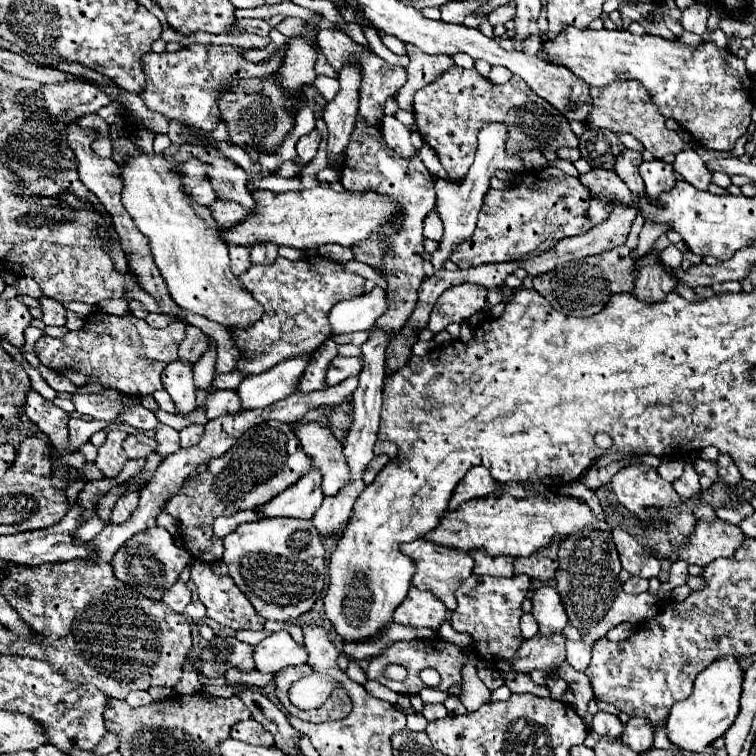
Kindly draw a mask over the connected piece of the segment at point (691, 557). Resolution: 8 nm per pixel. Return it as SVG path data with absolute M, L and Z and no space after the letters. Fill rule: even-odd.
M700 520L696 532L690 536L690 546L678 554L688 564L708 566L716 558L730 558L736 554L740 542L744 542L744 534L738 526L732 526L724 520L718 520L714 524Z

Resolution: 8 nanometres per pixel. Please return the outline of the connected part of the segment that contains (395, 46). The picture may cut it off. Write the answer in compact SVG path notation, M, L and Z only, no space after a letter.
M382 34L382 42L386 44L386 48L388 48L388 50L392 50L392 52L398 56L402 56L404 55L404 52L406 52L404 44L402 44L398 38L390 36L390 34Z

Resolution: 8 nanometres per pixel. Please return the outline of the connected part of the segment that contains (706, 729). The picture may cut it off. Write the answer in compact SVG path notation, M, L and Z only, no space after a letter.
M734 656L720 658L712 662L712 666L708 666L704 672L700 672L700 676L696 676L692 694L682 702L672 704L670 708L670 714L666 720L668 740L680 750L704 752L716 738L720 738L732 726L732 720L738 714L742 678L744 674Z

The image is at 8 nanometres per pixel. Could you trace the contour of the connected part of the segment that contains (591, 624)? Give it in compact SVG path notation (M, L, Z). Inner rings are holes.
M580 482L566 484L566 492L580 496L596 512L596 518L598 518L598 524L590 524L588 528L584 528L584 532L580 532L580 536L568 536L568 540L562 540L558 550L556 588L560 592L564 610L568 614L568 624L582 634L580 642L566 642L566 662L572 668L578 668L580 672L584 672L590 664L592 644L598 638L606 636L608 630L612 630L622 622L642 624L644 620L652 620L652 616L656 616L656 612L662 606L662 600L648 592L630 596L622 590L622 582L618 580L618 572L622 566L618 560L616 546L610 540L610 526L604 520L602 504L596 492L586 488ZM596 538L602 538L602 540L596 540Z

